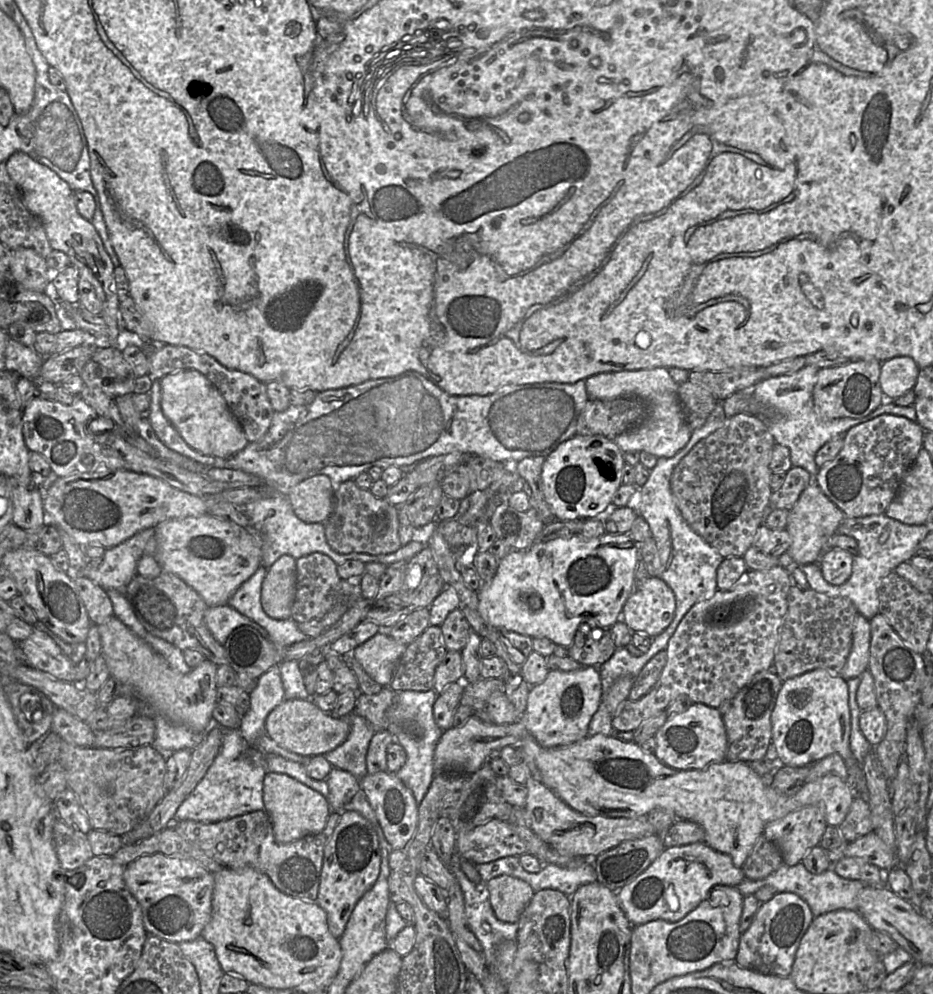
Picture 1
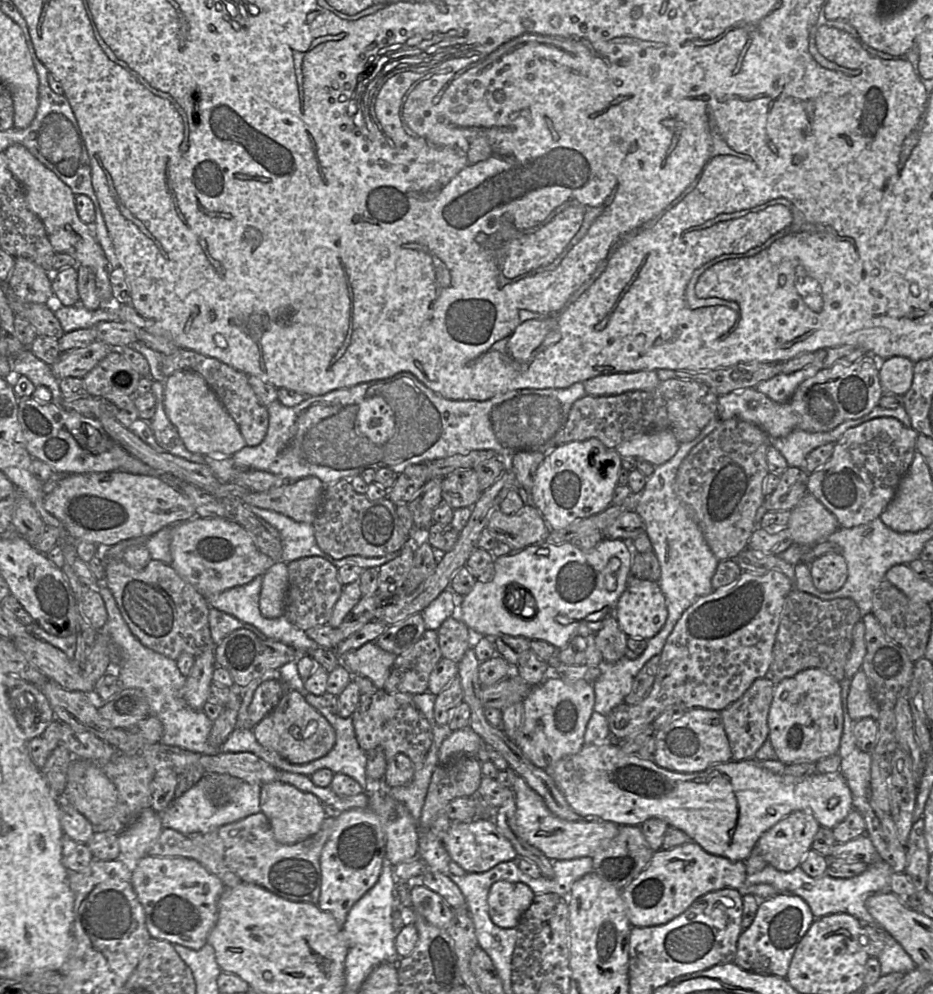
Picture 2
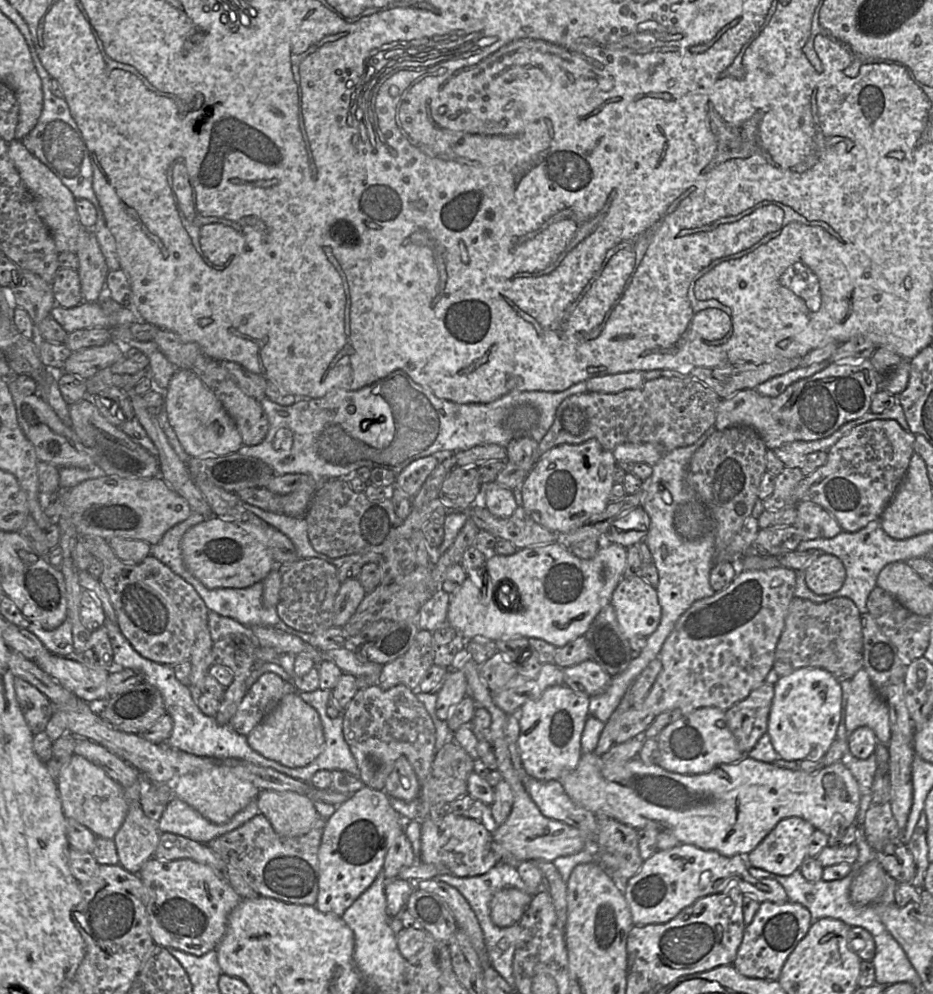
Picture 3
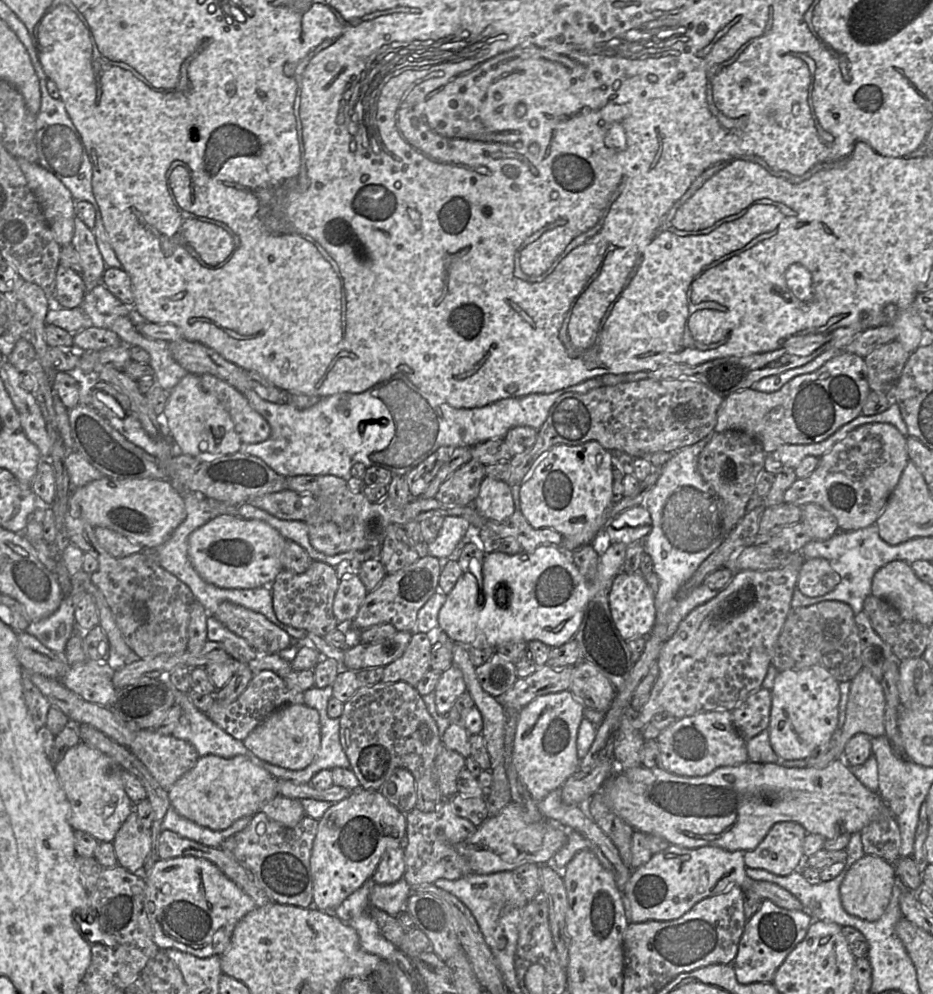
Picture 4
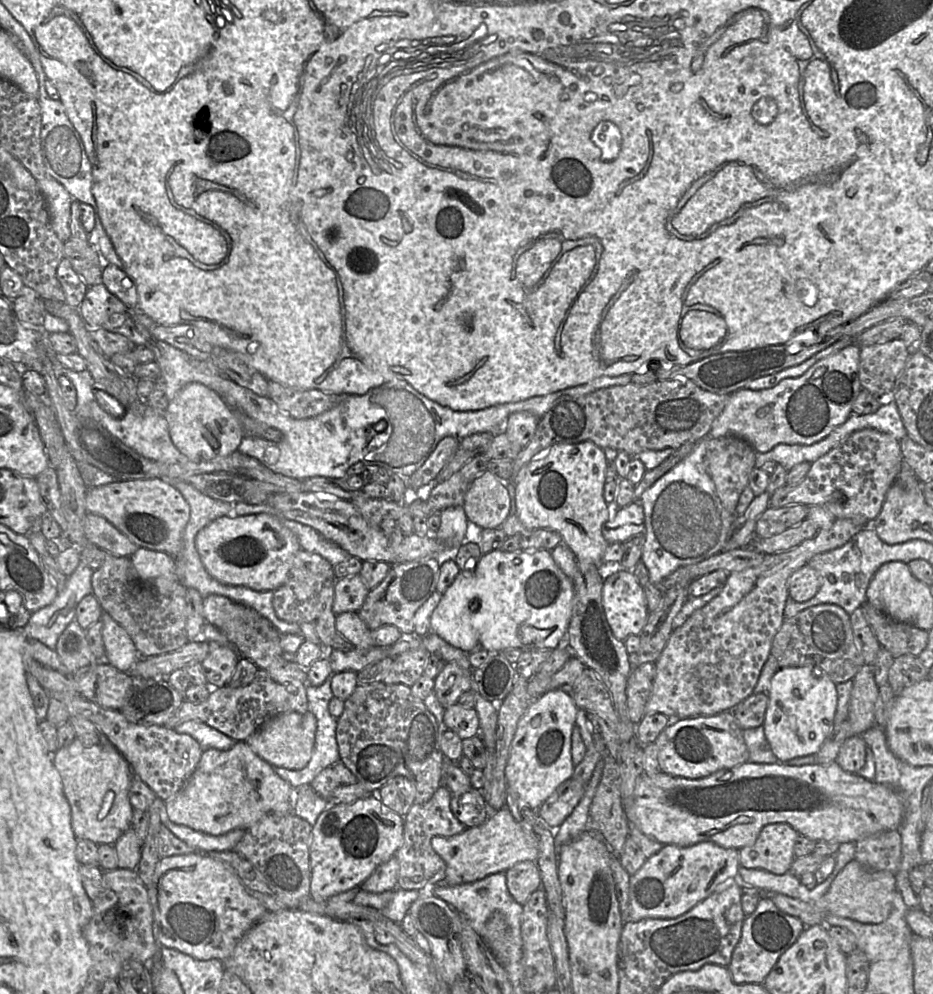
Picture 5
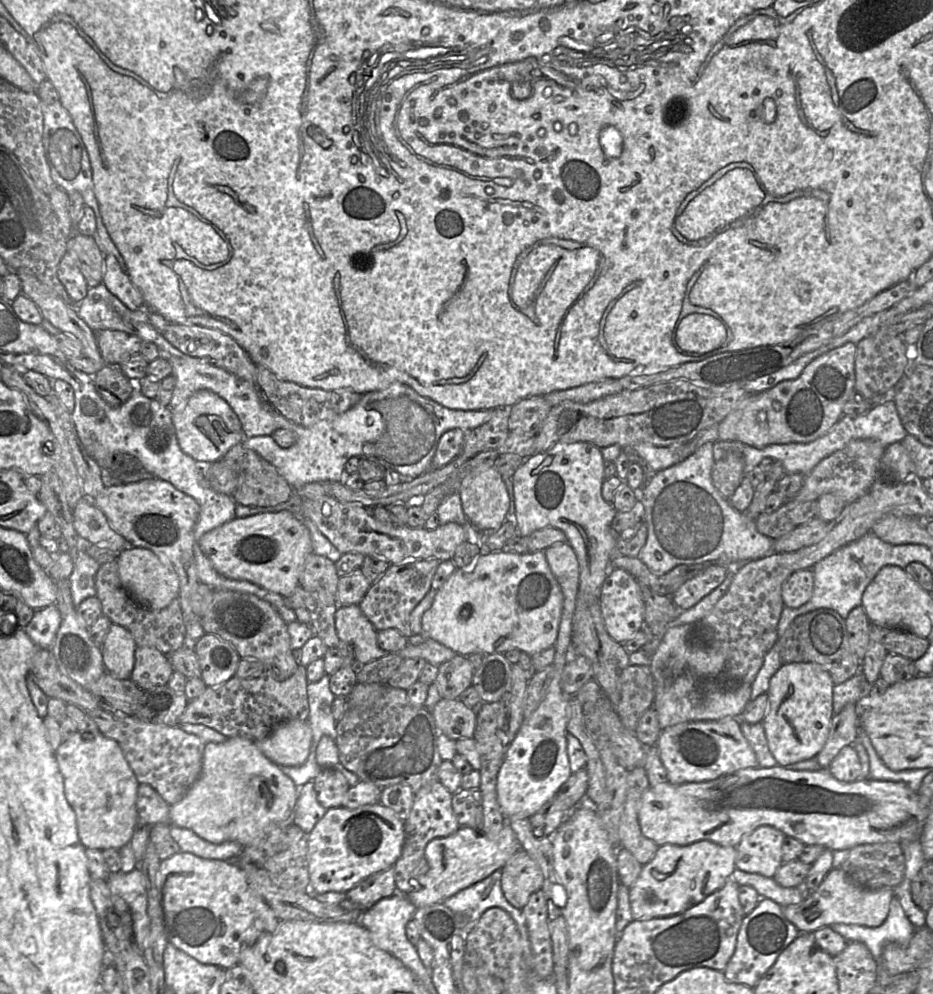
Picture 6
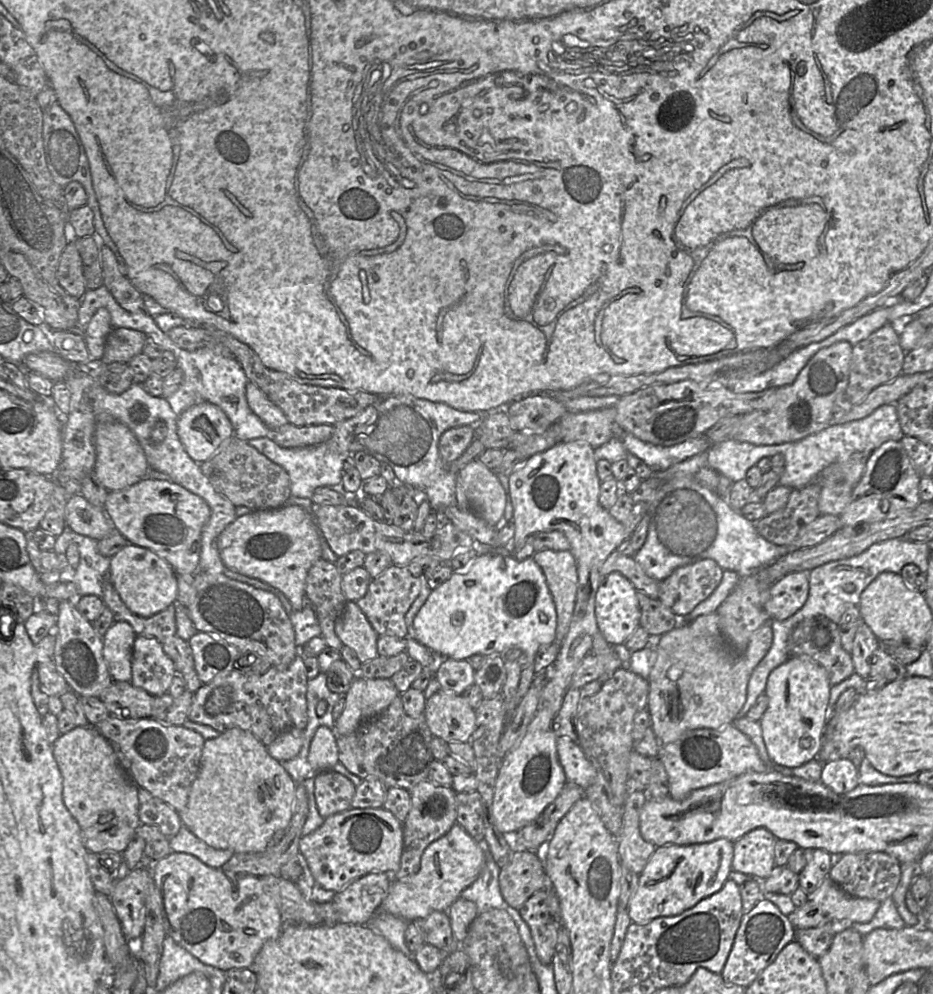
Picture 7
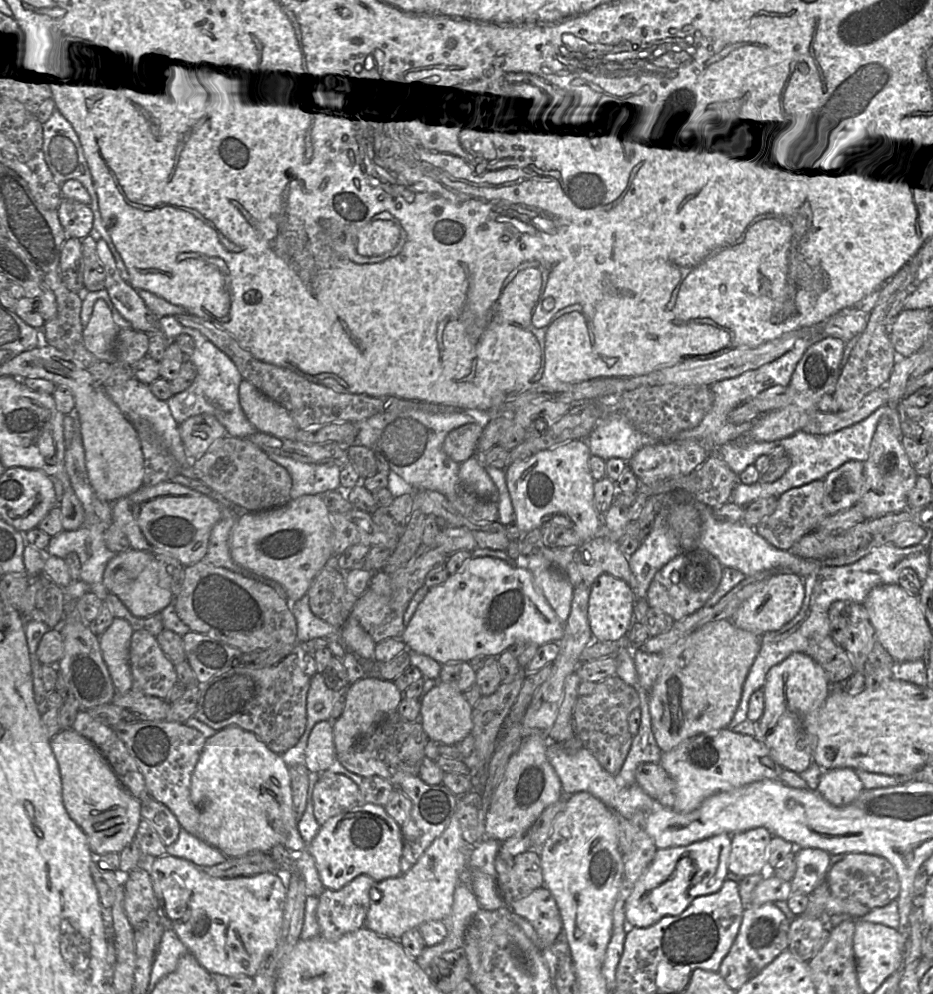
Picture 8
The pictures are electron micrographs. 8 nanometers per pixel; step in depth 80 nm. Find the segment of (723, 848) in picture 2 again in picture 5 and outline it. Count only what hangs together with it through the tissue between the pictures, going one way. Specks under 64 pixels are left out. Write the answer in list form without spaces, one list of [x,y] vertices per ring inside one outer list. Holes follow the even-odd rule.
[[[747,761],[699,779],[676,777],[663,771],[654,776],[643,772],[637,779],[633,795],[626,800],[624,812],[627,820],[643,834],[663,845],[691,846],[699,842],[713,842],[723,848],[741,849],[753,845],[762,828],[772,823],[787,823],[799,835],[814,841],[856,843],[880,832],[898,830],[904,806],[893,788],[848,773],[835,761],[828,765],[804,766]]]

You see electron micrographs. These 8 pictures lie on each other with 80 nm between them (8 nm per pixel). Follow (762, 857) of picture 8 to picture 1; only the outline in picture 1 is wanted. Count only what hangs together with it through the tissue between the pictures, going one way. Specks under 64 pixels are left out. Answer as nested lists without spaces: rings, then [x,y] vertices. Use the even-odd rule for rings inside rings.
[[[810,805],[769,822],[764,829],[763,835],[779,848],[784,864],[793,866],[800,863],[808,851],[820,845],[819,843],[827,827],[828,824],[822,808],[818,805]]]

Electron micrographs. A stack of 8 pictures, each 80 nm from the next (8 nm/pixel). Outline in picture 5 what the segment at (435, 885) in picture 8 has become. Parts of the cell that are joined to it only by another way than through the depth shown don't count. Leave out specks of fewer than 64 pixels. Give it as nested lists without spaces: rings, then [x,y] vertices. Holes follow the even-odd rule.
[[[506,807],[495,812],[483,824],[466,828],[460,834],[433,837],[431,846],[446,864],[445,877],[438,884],[447,886],[474,882],[500,871],[505,872],[521,861],[536,862],[538,857],[534,839],[524,832]]]

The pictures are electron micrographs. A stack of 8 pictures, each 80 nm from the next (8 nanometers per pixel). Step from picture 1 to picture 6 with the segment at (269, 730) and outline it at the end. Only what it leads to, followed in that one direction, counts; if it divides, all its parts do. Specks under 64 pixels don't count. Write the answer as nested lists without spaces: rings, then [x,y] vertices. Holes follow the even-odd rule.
[[[288,720],[278,724],[267,737],[255,742],[263,755],[277,766],[300,766],[310,754],[312,731],[307,721]]]

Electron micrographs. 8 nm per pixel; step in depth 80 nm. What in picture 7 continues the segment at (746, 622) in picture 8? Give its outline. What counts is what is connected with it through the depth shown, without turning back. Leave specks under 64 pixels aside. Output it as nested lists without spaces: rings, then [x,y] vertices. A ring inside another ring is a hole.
[[[808,572],[788,573],[772,584],[765,610],[771,620],[785,620],[803,607],[808,594]]]

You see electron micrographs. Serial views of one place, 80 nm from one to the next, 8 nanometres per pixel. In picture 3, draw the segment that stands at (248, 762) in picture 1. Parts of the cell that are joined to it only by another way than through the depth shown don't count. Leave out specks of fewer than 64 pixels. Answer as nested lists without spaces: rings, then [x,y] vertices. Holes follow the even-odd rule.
[[[172,797],[157,822],[162,833],[171,832],[207,844],[212,839],[242,826],[258,813],[260,811],[256,798],[228,822],[215,824],[186,802],[177,797]]]

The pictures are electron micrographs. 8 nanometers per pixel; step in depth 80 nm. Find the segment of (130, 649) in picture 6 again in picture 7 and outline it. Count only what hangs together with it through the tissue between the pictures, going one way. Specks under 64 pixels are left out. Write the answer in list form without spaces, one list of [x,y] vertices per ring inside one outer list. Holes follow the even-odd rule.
[[[124,621],[114,622],[103,636],[103,658],[113,681],[131,682],[136,636],[131,625]]]

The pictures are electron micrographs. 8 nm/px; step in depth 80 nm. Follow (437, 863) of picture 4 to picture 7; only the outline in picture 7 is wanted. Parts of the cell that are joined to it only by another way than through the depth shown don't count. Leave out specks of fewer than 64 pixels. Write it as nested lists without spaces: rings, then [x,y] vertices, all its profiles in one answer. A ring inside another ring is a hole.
[[[422,781],[410,791],[411,809],[403,823],[403,851],[400,868],[392,874],[394,880],[411,877],[420,869],[421,856],[429,844],[444,836],[457,823],[455,792],[452,788]]]

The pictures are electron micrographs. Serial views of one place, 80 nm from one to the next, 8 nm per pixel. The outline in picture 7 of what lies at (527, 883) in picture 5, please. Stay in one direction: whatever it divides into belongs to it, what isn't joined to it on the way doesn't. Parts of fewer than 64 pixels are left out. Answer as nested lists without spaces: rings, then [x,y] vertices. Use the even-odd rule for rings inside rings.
[[[516,851],[499,874],[499,887],[507,904],[519,910],[545,881],[544,865],[534,851]]]

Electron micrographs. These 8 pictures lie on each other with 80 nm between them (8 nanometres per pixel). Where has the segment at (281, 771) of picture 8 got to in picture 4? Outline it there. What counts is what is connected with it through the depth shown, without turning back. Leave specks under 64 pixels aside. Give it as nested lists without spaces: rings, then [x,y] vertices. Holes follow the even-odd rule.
[[[213,754],[201,756],[194,767],[182,775],[168,790],[170,805],[178,814],[212,830],[224,830],[242,817],[254,816],[277,795],[279,795],[277,779],[245,755],[236,755],[231,758]]]

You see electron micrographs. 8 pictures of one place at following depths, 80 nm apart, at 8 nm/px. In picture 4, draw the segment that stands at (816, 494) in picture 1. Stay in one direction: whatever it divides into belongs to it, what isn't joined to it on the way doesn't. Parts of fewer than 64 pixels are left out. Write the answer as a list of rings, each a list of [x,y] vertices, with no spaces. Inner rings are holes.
[[[815,503],[800,506],[802,509],[801,522],[807,527],[813,540],[827,540],[839,530],[839,525],[828,510]]]

